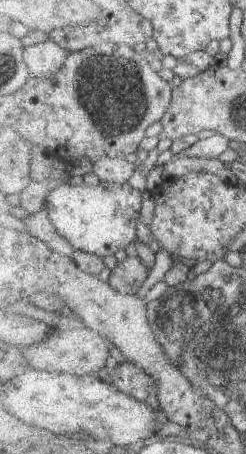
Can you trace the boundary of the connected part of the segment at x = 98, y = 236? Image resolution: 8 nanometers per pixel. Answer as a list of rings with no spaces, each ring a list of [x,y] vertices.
[[[129,181],[111,184],[69,184],[59,186],[49,194],[47,202],[51,224],[75,251],[91,252],[99,256],[111,256],[137,242],[137,234],[149,234],[150,227],[141,226],[143,194]]]

